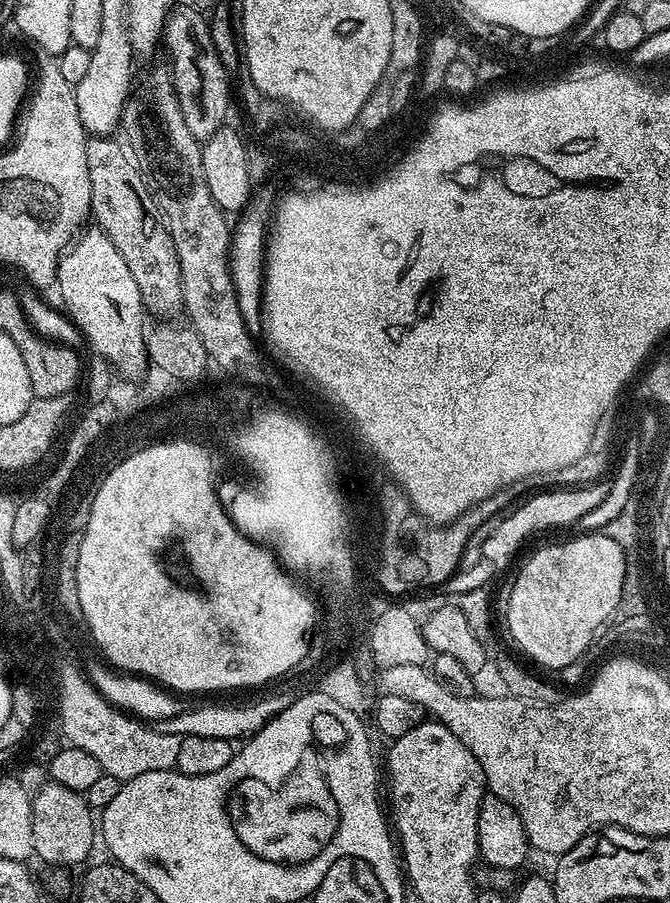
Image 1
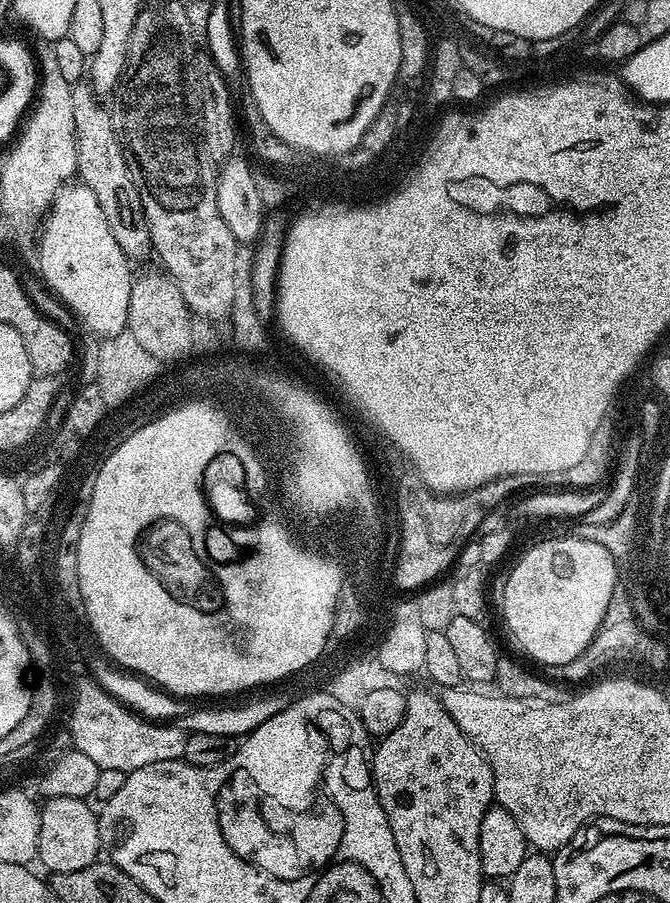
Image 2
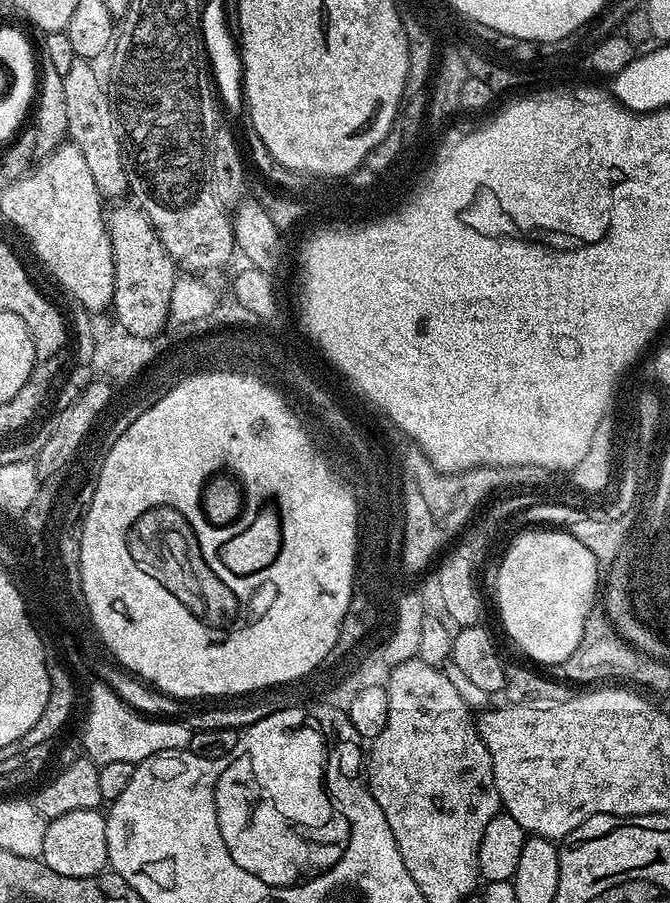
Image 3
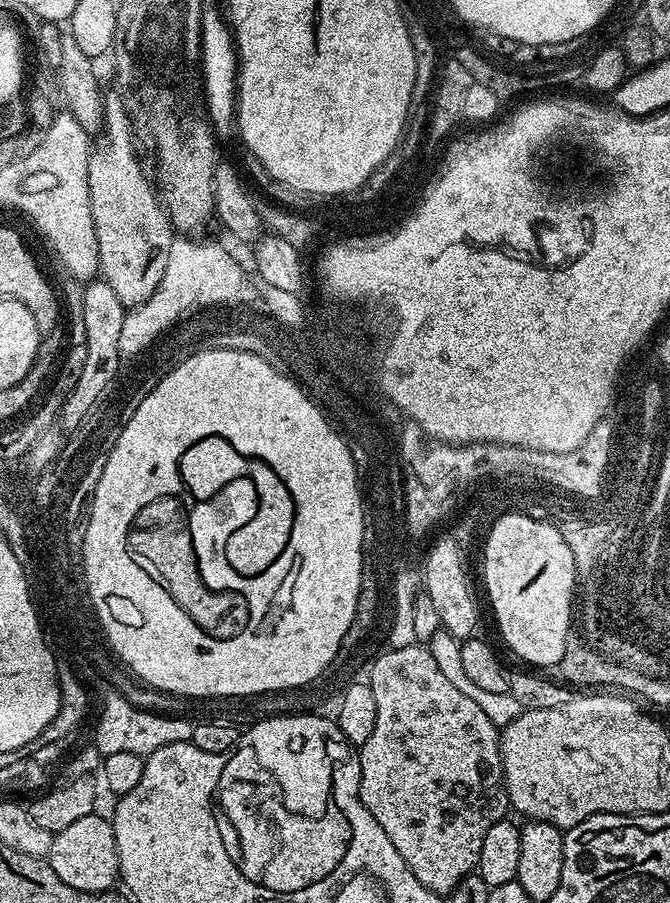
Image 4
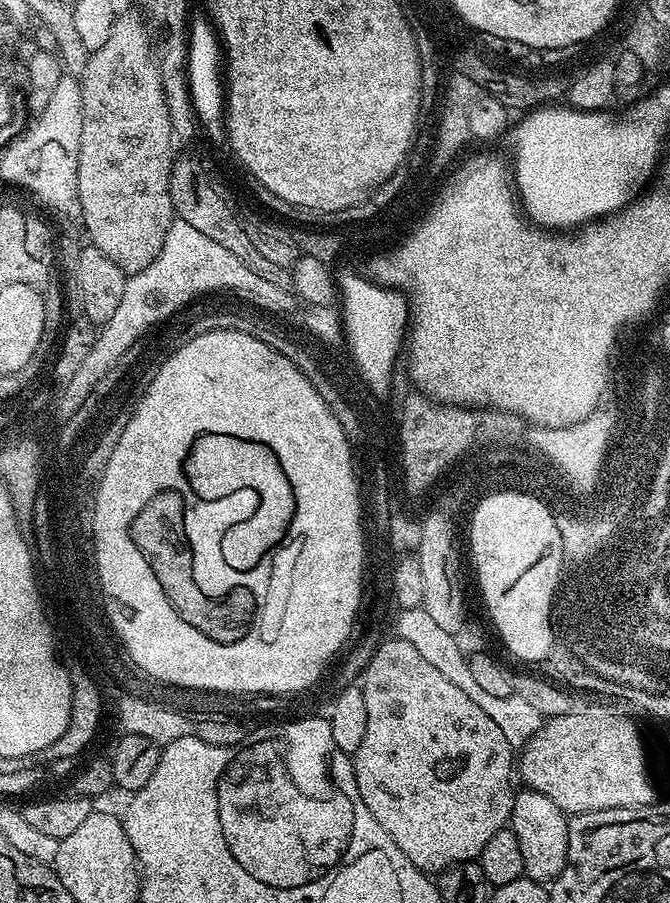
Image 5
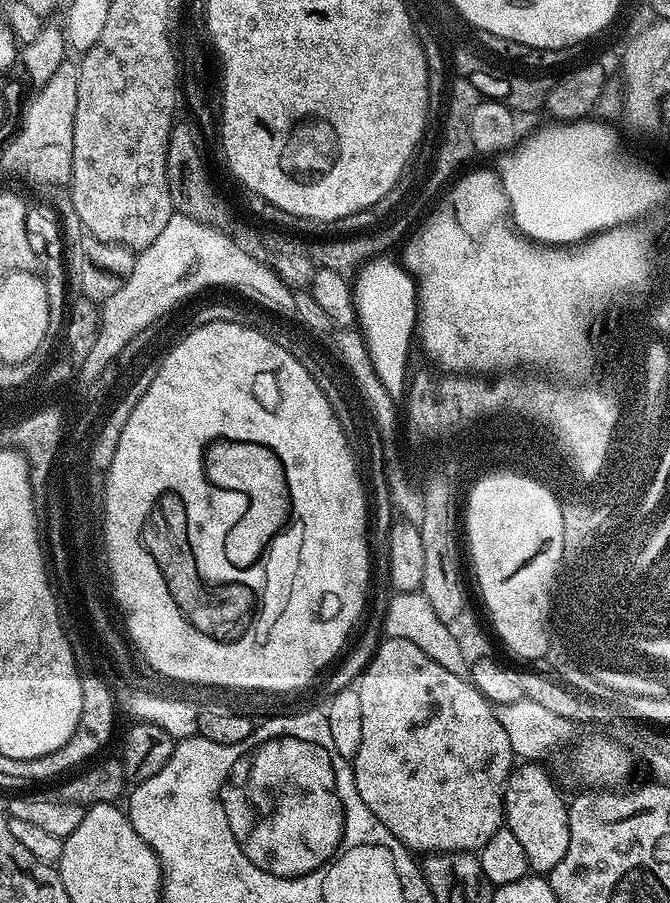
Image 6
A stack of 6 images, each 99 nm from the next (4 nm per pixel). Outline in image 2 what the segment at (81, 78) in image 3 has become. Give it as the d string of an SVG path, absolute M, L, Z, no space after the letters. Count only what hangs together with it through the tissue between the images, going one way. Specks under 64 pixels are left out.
M81 82L75 85L72 93L74 94L74 130L76 131L76 170L79 179L94 192L94 198L98 200L98 206L102 208L102 214L106 216L106 222L114 234L114 242L122 246L125 256L135 258L135 256L142 255L144 251L149 251L150 237L148 226L144 223L144 210L140 207L140 191L136 188L136 177L130 167L121 133L114 123L113 113L111 116L100 105L103 103L87 83Z

